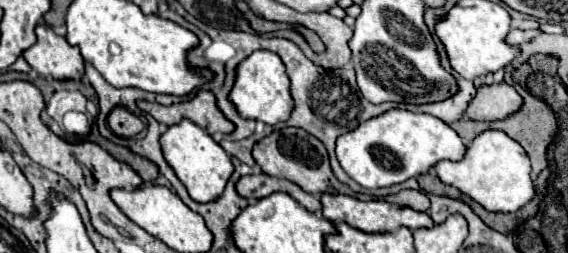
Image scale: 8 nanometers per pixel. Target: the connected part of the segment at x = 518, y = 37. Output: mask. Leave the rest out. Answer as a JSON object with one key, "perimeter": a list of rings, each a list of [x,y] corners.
{"perimeter":[[[512,30],[510,34],[508,34],[508,42],[510,44],[524,44],[524,42],[530,42],[530,40],[534,40],[536,36],[540,36],[542,34],[542,30]]]}

